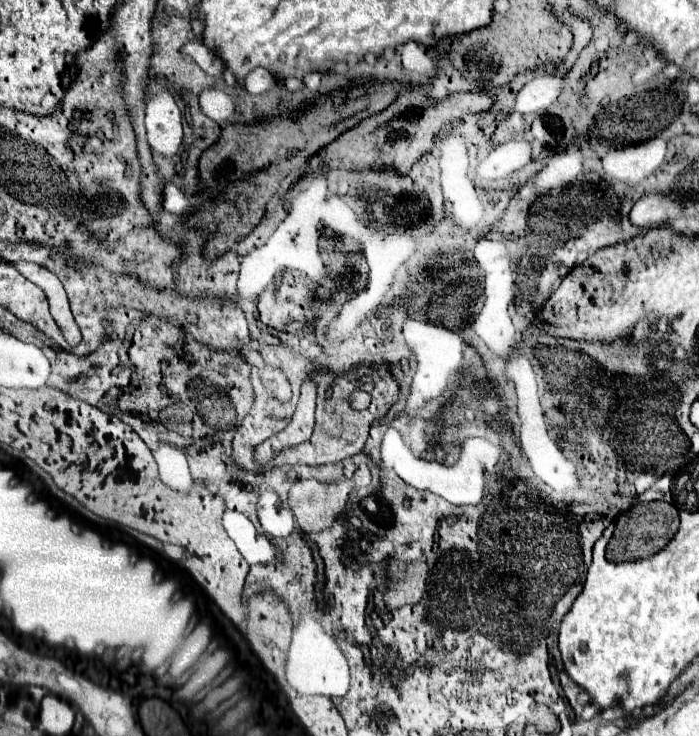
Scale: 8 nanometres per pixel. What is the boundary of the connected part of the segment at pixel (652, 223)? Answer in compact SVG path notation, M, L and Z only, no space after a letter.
M646 195L634 203L630 211L630 223L646 231L670 223L676 219L676 215L680 215L680 209L682 205L678 201L666 199L664 195Z

